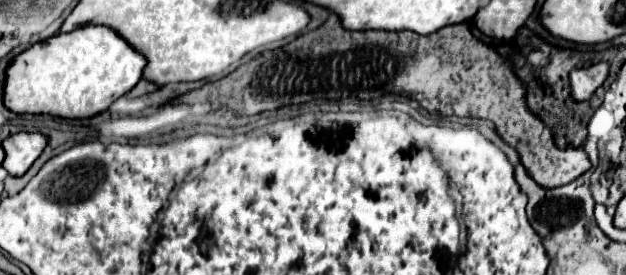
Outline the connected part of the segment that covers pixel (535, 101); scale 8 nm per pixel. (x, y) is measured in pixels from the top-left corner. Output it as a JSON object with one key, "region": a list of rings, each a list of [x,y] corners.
{"region":[[[554,49],[550,53],[550,61],[546,67],[534,69],[530,71],[528,79],[520,79],[524,89],[526,89],[526,103],[528,109],[534,111],[534,115],[538,119],[542,119],[546,123],[546,127],[550,127],[554,143],[558,149],[564,147],[580,147],[586,139],[586,125],[590,121],[590,117],[594,115],[594,111],[598,109],[598,105],[602,103],[602,93],[608,89],[608,83],[590,99],[584,103],[576,103],[570,93],[568,93],[568,73],[576,67],[582,65],[584,53],[580,51],[570,51],[570,49]]]}

